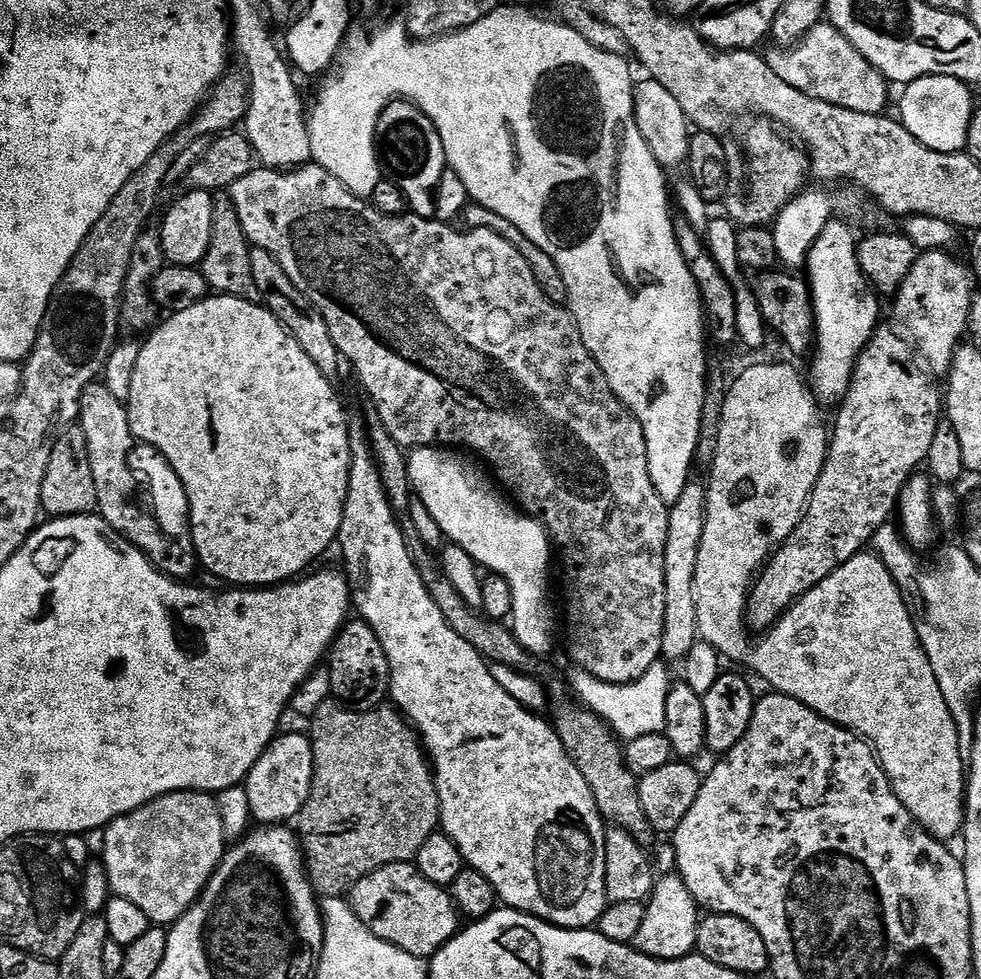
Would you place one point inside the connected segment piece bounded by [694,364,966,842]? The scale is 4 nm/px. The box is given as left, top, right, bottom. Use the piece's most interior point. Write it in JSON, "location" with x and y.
{"location":[850,652]}

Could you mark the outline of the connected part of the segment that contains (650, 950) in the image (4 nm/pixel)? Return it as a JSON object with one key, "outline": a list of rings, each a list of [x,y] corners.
{"outline":[[[661,875],[657,879],[652,895],[644,904],[646,918],[642,918],[642,927],[638,929],[634,941],[636,951],[651,960],[680,960],[684,956],[693,955],[696,946],[696,931],[702,919],[701,913],[680,875],[671,875]]]}

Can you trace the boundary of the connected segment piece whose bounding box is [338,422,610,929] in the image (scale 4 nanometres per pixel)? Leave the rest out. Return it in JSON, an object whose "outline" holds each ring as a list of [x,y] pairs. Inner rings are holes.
{"outline":[[[349,423],[348,437],[352,447],[352,461],[350,462],[350,482],[346,490],[346,502],[342,514],[342,526],[338,537],[338,549],[344,555],[342,571],[348,577],[348,591],[350,604],[355,615],[365,620],[378,634],[382,642],[382,650],[386,650],[386,658],[390,662],[390,700],[398,709],[401,716],[408,721],[414,729],[429,761],[433,776],[436,777],[436,789],[438,790],[438,802],[440,803],[440,828],[458,846],[465,865],[474,869],[490,886],[494,886],[497,897],[507,907],[516,908],[520,912],[527,912],[529,916],[536,916],[539,920],[545,920],[548,924],[556,924],[560,928],[587,928],[591,929],[599,921],[600,916],[608,907],[610,901],[606,894],[606,821],[601,816],[598,806],[594,802],[594,794],[590,794],[590,786],[586,786],[586,778],[578,774],[578,766],[570,762],[562,742],[558,738],[555,727],[547,719],[540,717],[535,711],[522,707],[498,682],[494,682],[489,661],[480,655],[466,638],[462,638],[446,622],[442,610],[430,598],[430,590],[426,590],[426,582],[422,582],[422,574],[418,574],[418,566],[414,566],[414,558],[410,558],[410,550],[406,546],[406,538],[400,529],[400,521],[396,519],[396,512],[390,506],[386,490],[380,481],[380,471],[376,460],[372,456],[368,443],[368,434],[363,423]]]}

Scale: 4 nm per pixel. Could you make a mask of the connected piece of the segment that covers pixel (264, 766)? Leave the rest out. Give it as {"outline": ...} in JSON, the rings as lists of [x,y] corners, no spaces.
{"outline":[[[288,732],[277,735],[269,744],[268,749],[260,755],[258,762],[250,770],[248,779],[242,785],[244,796],[248,799],[248,812],[260,826],[284,826],[289,822],[295,821],[300,812],[306,806],[310,798],[312,789],[312,779],[314,778],[314,754],[312,753],[312,742],[307,735],[299,736],[296,732]]]}

